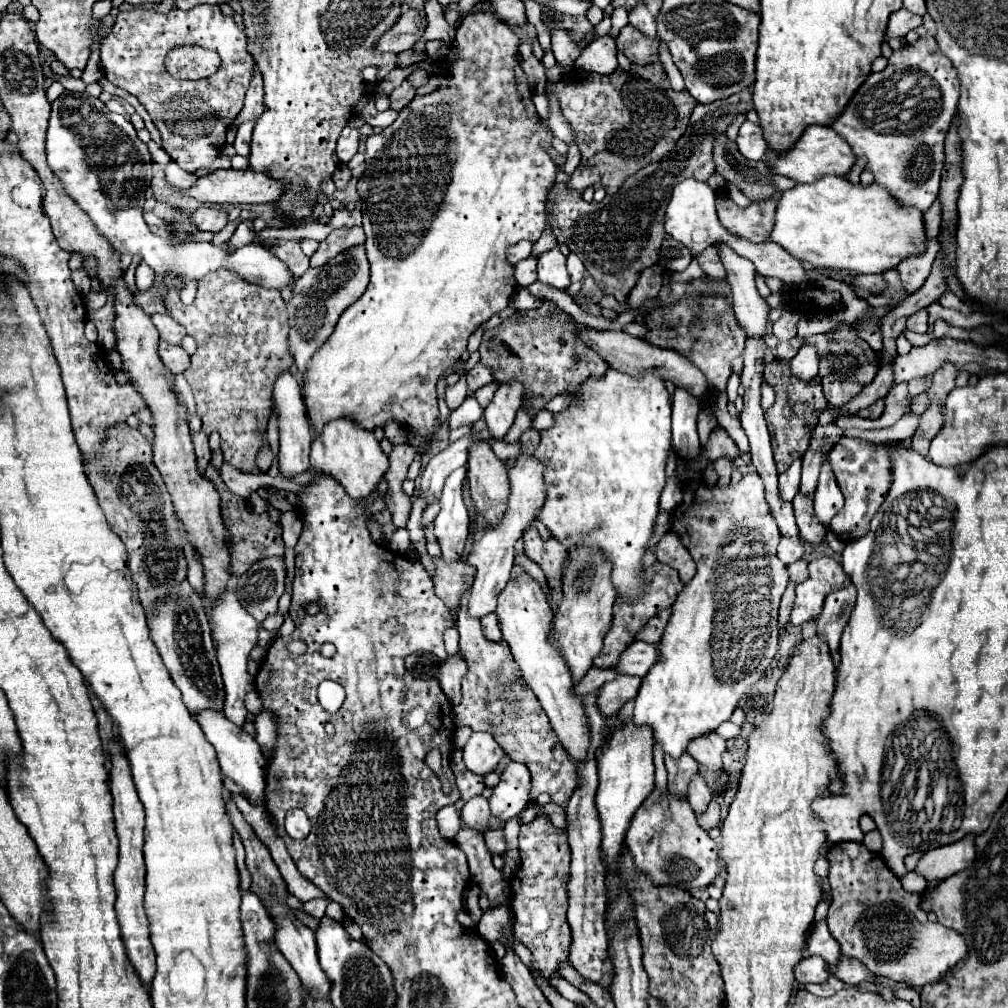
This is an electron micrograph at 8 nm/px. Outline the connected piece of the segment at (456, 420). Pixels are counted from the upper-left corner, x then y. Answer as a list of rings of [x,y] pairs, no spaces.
[[[471,395],[467,397],[455,411],[451,411],[451,417],[447,421],[449,429],[463,427],[463,425],[473,425],[483,417],[483,407],[477,403],[477,399]]]

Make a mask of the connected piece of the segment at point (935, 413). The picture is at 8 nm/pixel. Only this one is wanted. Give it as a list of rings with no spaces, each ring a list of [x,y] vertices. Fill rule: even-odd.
[[[933,399],[929,401],[929,407],[919,415],[919,429],[911,437],[913,449],[917,449],[921,455],[927,455],[929,441],[937,435],[941,425],[943,425],[943,405]]]

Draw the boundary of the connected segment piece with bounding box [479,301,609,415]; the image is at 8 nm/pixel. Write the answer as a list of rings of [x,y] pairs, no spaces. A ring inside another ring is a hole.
[[[545,301],[537,309],[515,311],[501,325],[487,329],[479,347],[481,363],[493,369],[495,383],[511,383],[513,377],[523,383],[523,407],[527,413],[539,413],[545,403],[561,393],[575,393],[587,379],[601,379],[609,365],[591,347],[581,341],[581,331],[589,327],[577,323],[555,303]]]

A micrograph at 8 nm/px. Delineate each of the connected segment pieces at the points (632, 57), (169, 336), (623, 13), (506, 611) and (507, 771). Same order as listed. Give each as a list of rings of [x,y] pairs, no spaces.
[[[631,25],[621,29],[621,33],[617,37],[617,47],[627,55],[629,61],[633,61],[637,65],[647,65],[647,63],[659,61],[659,55],[657,55],[659,39],[649,39],[649,37],[637,33],[637,29],[633,29]]]
[[[155,313],[155,315],[151,315],[151,321],[153,321],[153,325],[157,327],[161,341],[181,343],[181,339],[185,337],[185,327],[179,325],[179,323],[177,323],[173,317],[169,317],[167,313]]]
[[[620,7],[619,9],[615,9],[611,15],[612,19],[612,30],[611,37],[617,37],[617,33],[619,33],[619,29],[621,27],[625,27],[628,24],[628,12]]]
[[[521,573],[515,579],[509,579],[507,587],[499,593],[495,615],[503,639],[509,643],[513,659],[519,665],[523,681],[541,701],[561,745],[575,759],[581,757],[581,753],[585,753],[585,745],[589,745],[589,737],[585,737],[585,713],[581,713],[581,697],[569,697],[569,669],[565,669],[565,661],[561,661],[559,653],[553,653],[553,607],[549,603],[549,595],[529,573]]]
[[[509,761],[501,773],[501,781],[493,787],[493,795],[489,799],[491,813],[509,821],[529,805],[529,789],[529,769],[525,769],[523,763]]]

